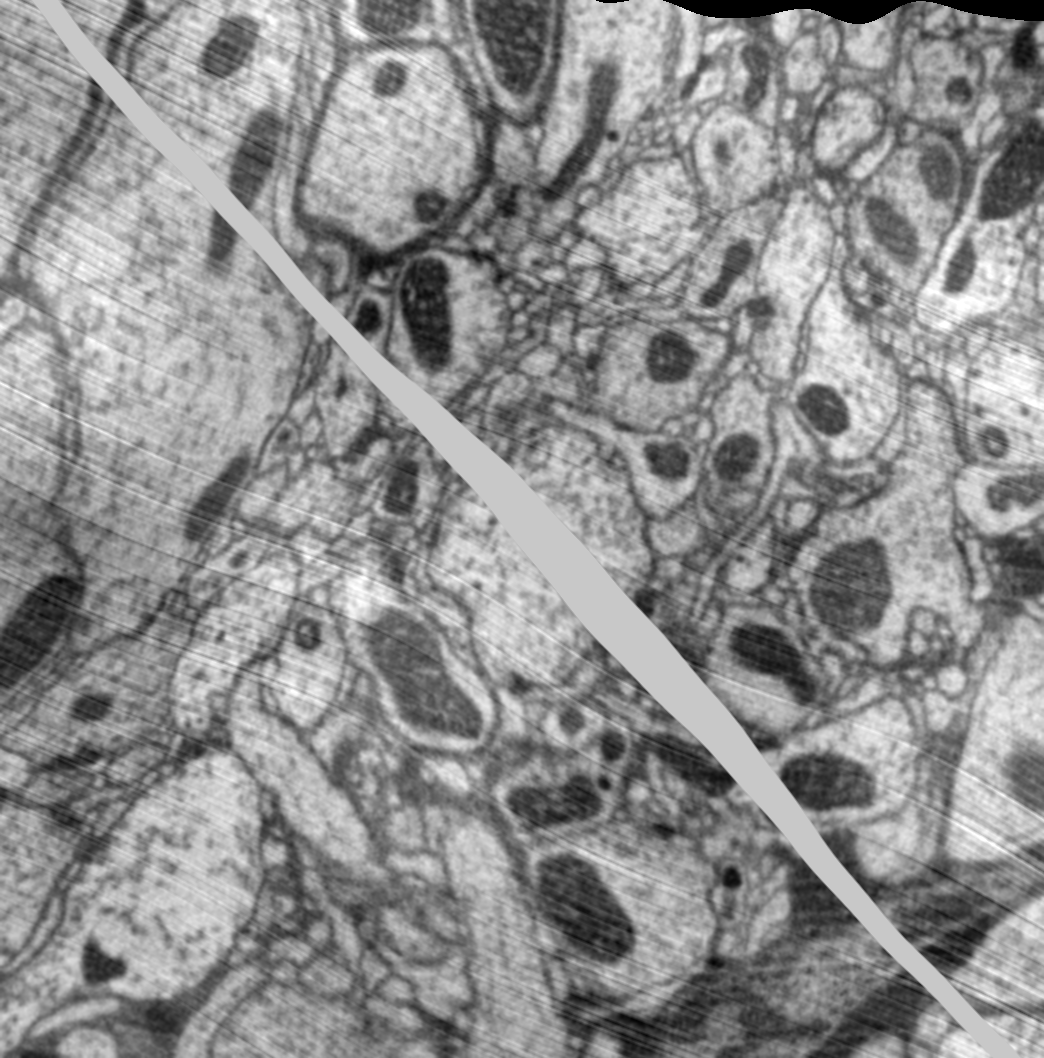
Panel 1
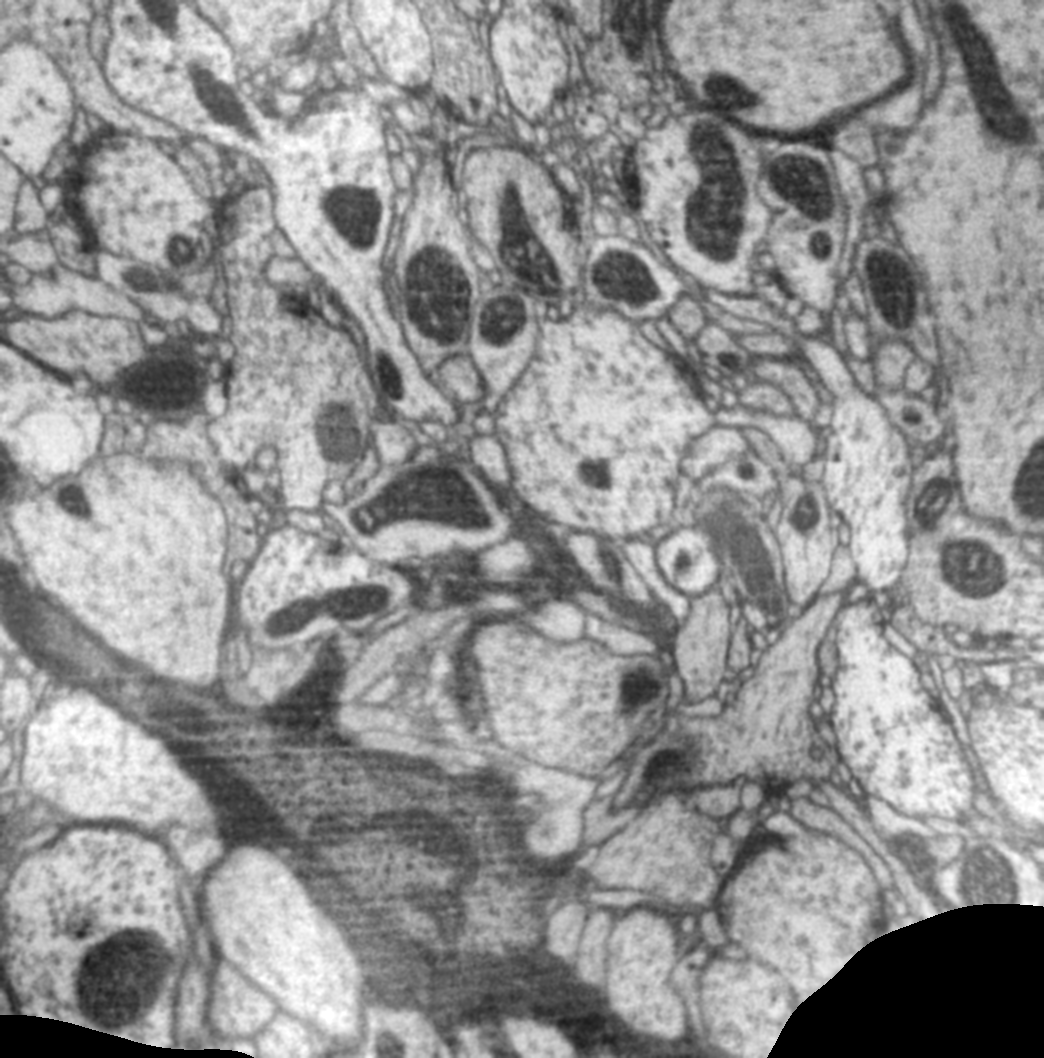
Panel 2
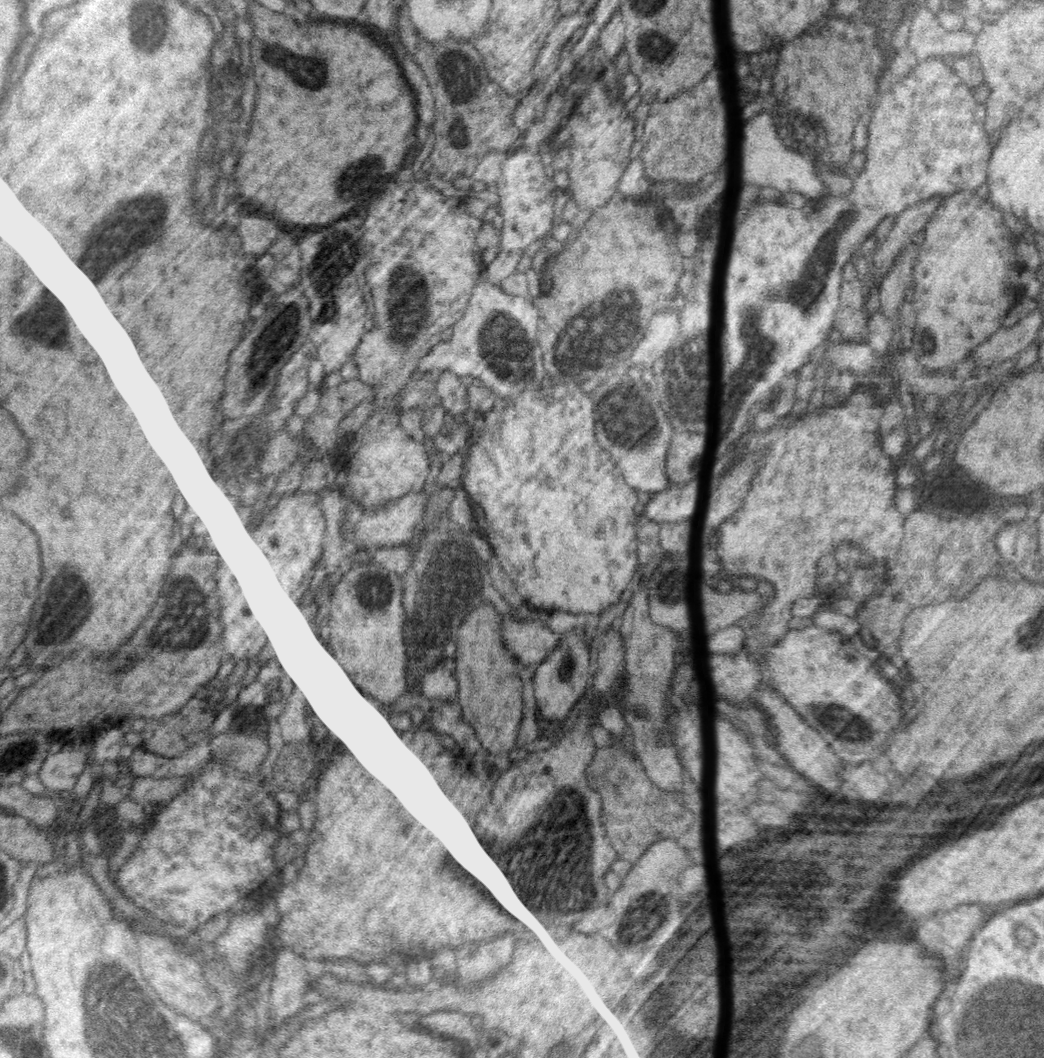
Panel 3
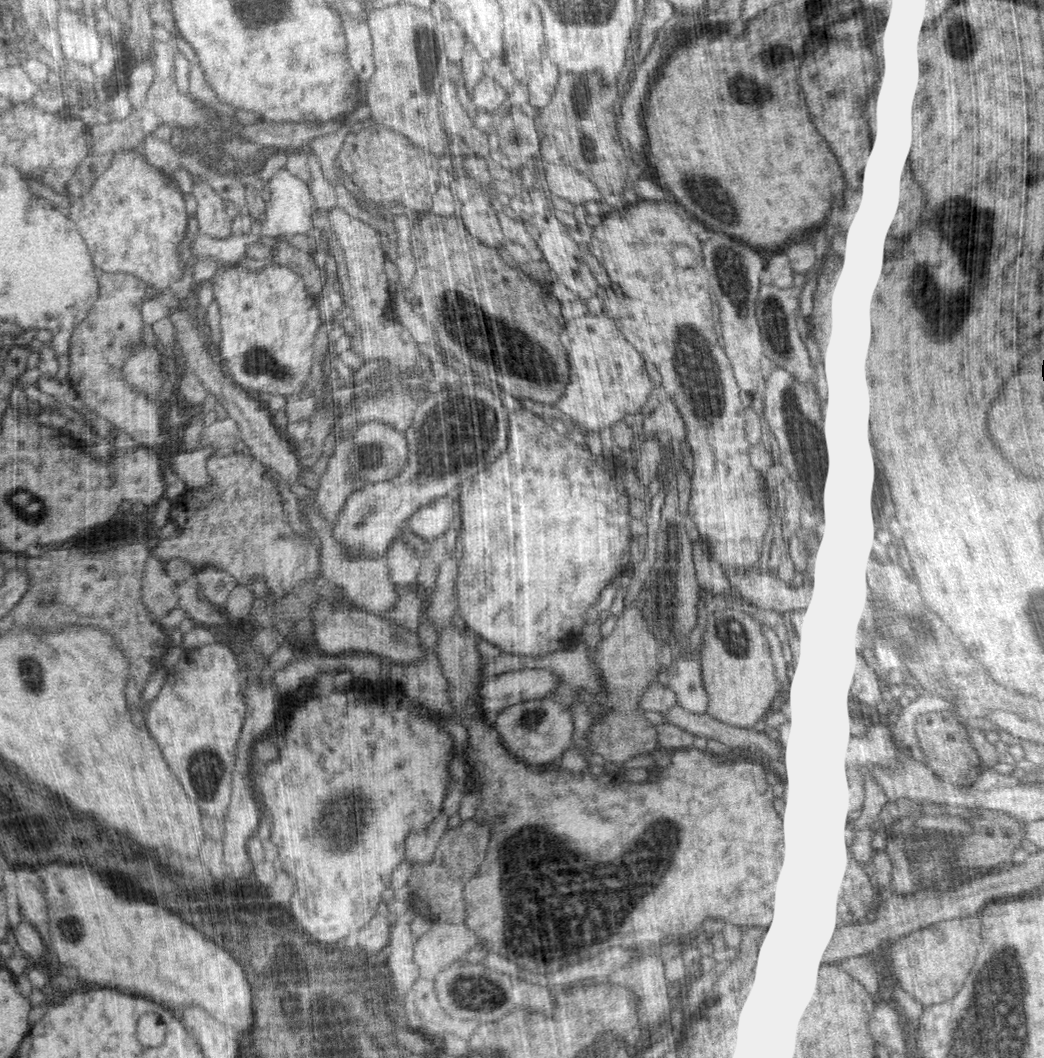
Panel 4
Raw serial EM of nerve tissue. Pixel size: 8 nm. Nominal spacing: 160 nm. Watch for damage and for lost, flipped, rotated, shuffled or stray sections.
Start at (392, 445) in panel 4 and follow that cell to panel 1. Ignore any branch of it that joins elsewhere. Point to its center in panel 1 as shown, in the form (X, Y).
(681, 536)

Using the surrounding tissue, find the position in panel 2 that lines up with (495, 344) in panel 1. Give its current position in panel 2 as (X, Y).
(654, 210)

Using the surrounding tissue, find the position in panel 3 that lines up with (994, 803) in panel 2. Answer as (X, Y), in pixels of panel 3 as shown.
(79, 931)

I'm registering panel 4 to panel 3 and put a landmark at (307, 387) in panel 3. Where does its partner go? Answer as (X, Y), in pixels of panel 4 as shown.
(773, 415)

